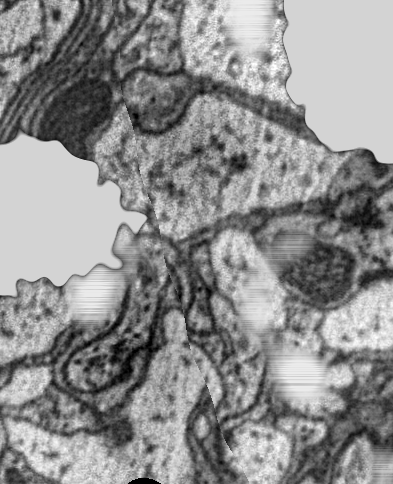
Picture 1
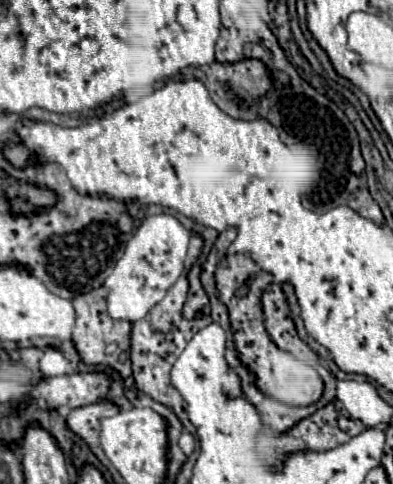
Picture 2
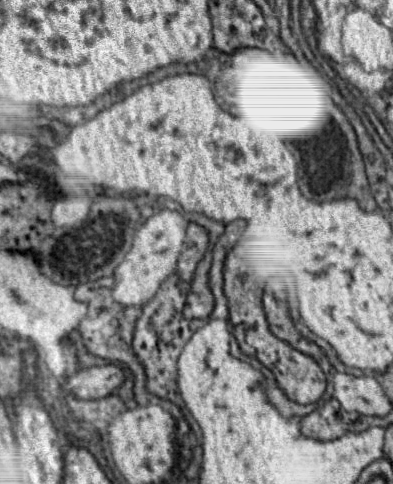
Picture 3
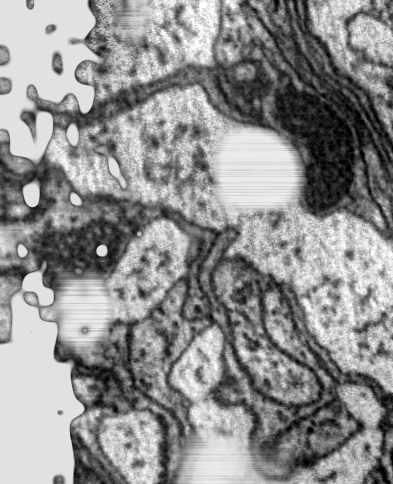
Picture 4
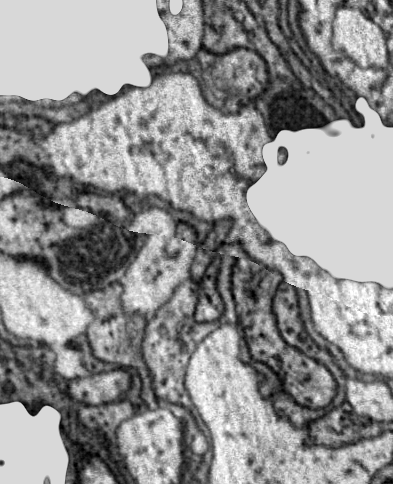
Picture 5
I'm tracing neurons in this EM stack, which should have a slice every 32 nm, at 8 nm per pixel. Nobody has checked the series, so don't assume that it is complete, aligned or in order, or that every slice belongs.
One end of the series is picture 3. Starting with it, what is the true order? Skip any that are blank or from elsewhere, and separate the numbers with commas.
3, 5, 1, 2, 4

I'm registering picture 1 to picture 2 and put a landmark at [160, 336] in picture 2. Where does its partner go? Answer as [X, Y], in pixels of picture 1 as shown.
[236, 350]

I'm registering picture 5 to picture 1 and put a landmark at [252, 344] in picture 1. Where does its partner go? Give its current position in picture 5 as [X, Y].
[155, 333]

